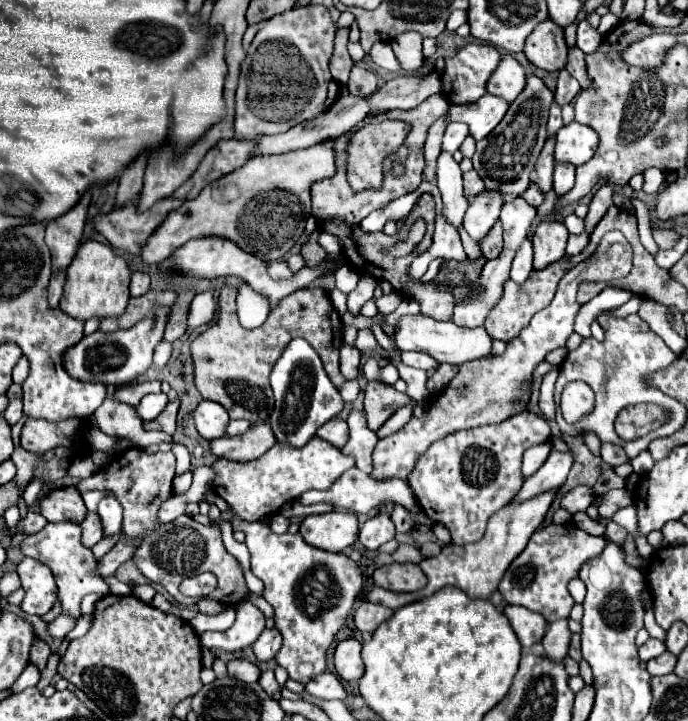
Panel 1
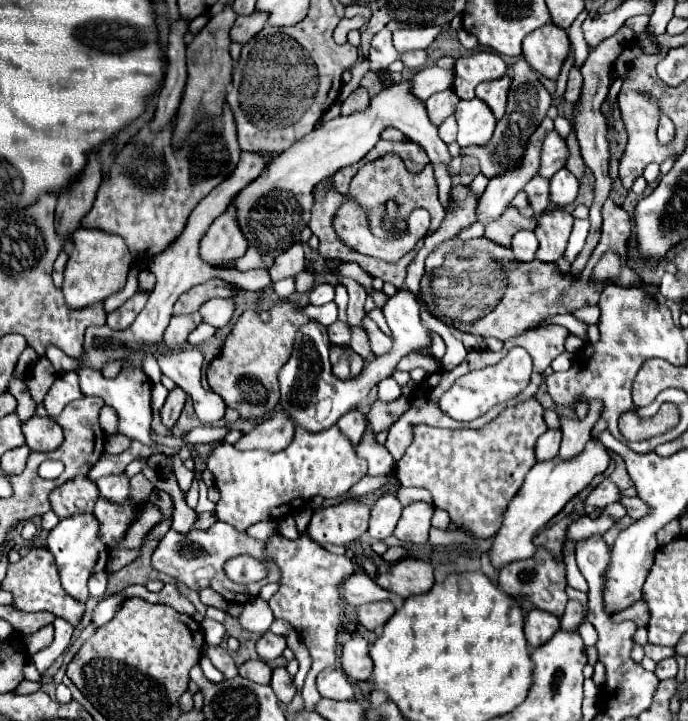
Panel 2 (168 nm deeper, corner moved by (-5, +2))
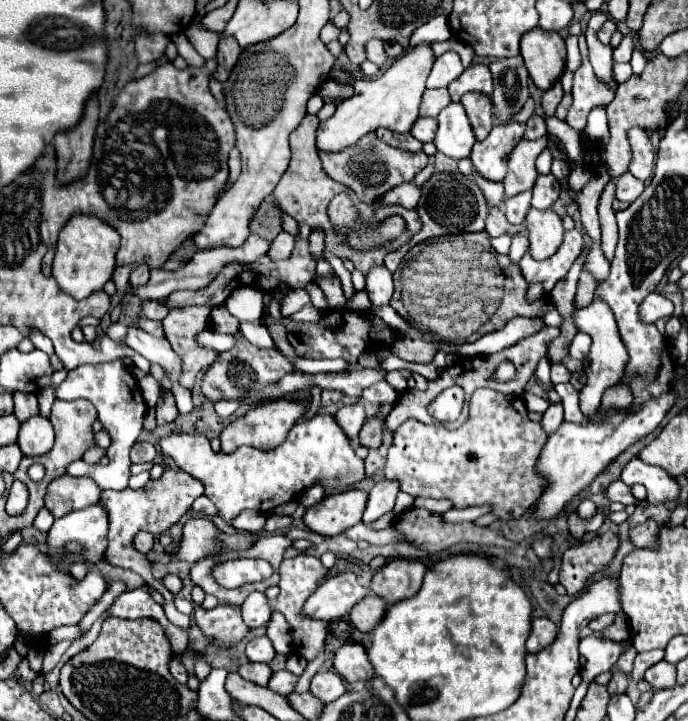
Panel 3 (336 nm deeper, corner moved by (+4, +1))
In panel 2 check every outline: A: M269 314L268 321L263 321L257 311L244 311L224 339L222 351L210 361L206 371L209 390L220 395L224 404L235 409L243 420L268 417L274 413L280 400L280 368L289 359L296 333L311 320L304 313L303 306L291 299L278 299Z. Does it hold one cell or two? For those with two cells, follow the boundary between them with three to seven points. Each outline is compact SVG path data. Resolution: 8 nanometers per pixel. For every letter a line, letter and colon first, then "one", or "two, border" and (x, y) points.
A: one

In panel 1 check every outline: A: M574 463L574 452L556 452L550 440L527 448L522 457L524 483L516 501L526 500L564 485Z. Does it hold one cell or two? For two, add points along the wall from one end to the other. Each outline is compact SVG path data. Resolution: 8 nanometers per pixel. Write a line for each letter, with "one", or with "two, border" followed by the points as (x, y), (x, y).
A: two, border (553, 450), (533, 474), (524, 478)

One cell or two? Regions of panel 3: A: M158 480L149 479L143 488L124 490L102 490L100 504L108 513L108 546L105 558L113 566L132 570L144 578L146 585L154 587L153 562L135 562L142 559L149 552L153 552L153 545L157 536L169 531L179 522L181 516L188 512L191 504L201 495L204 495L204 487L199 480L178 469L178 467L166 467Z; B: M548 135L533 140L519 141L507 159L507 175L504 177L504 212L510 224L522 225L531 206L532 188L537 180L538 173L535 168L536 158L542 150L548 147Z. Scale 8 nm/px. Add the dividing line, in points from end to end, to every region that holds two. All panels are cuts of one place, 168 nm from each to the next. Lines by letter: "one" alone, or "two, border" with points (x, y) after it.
A: two, border (156, 536), (146, 530), (141, 530), (134, 536), (134, 548), (141, 556)
B: two, border (531, 191), (526, 189), (504, 199)

